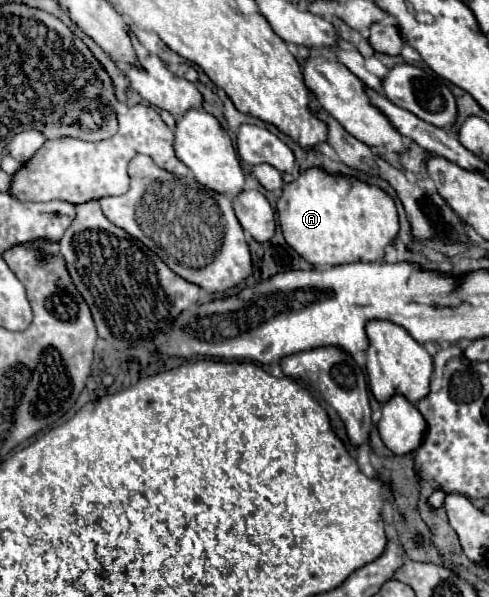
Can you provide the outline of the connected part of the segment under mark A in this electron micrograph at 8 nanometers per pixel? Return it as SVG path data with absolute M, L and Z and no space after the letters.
M310 167L296 181L284 183L282 197L276 203L278 221L286 243L312 265L344 265L356 261L378 261L384 247L398 235L398 213L394 199L378 185L356 181L344 173L328 173L320 167Z

